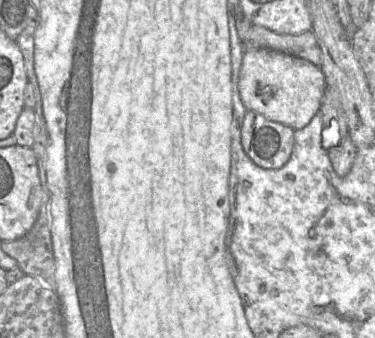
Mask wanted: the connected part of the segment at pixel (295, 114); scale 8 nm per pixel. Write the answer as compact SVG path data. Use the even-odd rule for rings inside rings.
M255 49L244 53L239 77L239 91L247 110L267 119L287 125L294 130L305 127L319 111L327 90L320 67L296 56L269 50Z

